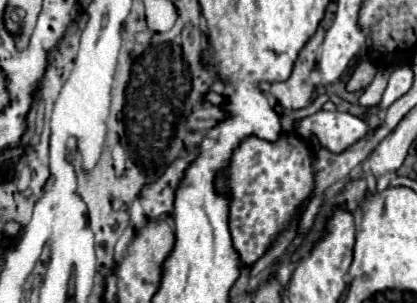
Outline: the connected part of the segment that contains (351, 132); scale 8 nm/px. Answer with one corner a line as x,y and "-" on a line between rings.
316,112
304,120
300,120
296,132
302,138
316,136
318,142
330,152
342,152
360,140
368,128
366,122
358,116
346,112

